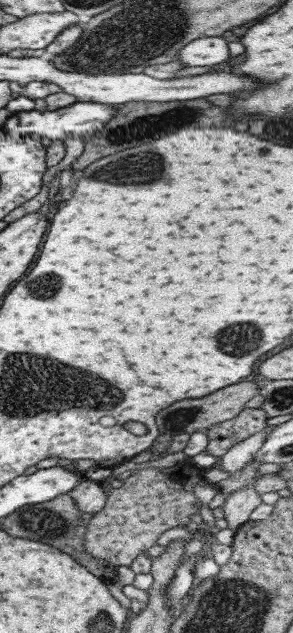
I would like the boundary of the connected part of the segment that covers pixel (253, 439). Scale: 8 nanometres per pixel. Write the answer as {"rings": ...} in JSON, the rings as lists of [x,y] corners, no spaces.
{"rings":[[[266,425],[263,430],[249,435],[249,438],[235,443],[228,448],[217,460],[217,468],[223,472],[237,472],[241,470],[247,463],[253,460],[254,454],[261,446],[261,442],[265,439],[265,435],[269,433],[275,425]]]}

